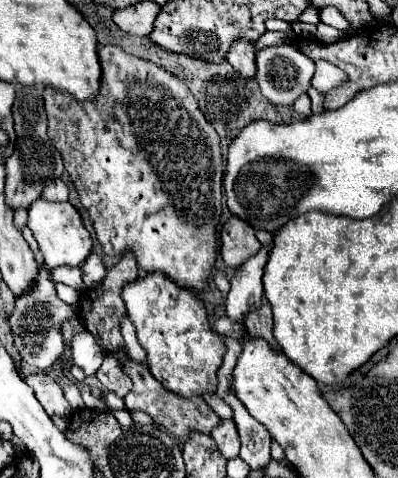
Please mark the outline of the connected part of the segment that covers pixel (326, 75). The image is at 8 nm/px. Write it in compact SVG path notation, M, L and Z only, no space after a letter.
M317 59L317 61L315 61L315 67L317 67L317 71L315 71L315 75L313 75L313 87L315 87L317 91L321 91L321 93L331 91L333 87L337 87L337 85L345 79L345 71L341 71L339 67L333 67L333 65L327 63L327 61Z

